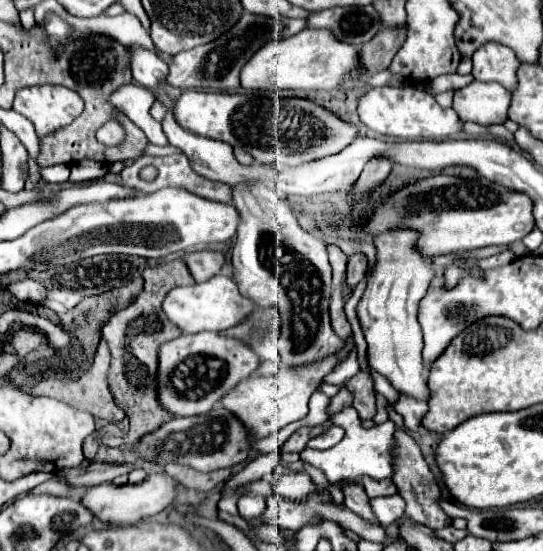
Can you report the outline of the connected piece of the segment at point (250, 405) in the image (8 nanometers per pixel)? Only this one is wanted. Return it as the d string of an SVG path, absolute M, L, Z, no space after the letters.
M351 335L345 339L345 347L341 351L337 351L321 361L313 361L311 365L297 365L297 367L279 365L273 375L265 375L265 377L253 375L249 379L241 381L233 391L229 391L221 399L221 403L225 409L235 413L257 439L273 435L279 429L283 429L285 425L299 421L307 415L307 403L309 403L311 393L337 367L337 363L341 363L353 349L355 349L355 341Z

